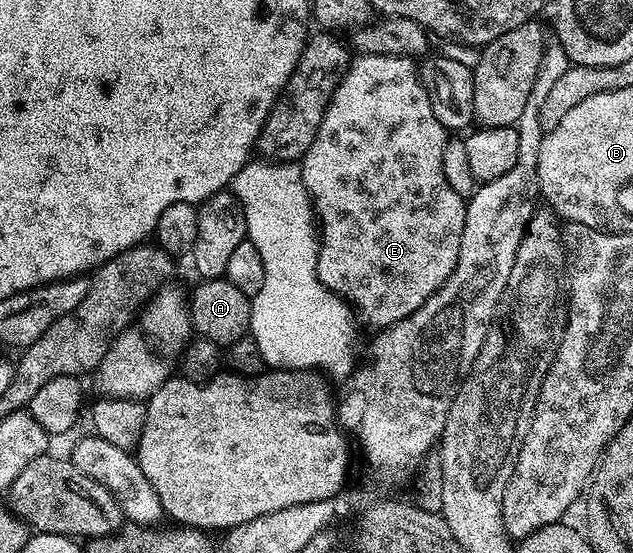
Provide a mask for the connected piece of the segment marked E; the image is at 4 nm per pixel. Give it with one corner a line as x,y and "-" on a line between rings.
358,55
351,58
350,67
346,71
346,75
340,81
340,85
336,89
336,93
332,93
332,101
328,105
328,109
324,113
324,121
320,121
320,129
316,133
316,141
312,141
312,145
308,145
308,149
300,160
302,169
302,183
306,186
306,191
310,195
310,201
314,205
314,213
316,216
317,226
320,228
320,242
318,244
318,280
329,288
330,291
337,292
338,295
348,300
357,309
357,312
363,315
370,323
375,323
375,328
381,329
391,327
396,321
400,321
404,317
408,317
412,313
416,313
416,309
420,309
420,305
424,305
424,301
428,301
428,297
432,297
432,293
436,293
436,289
440,289
440,285
444,285
444,281
448,281
448,277
452,273
452,269
456,269
456,257
460,257
460,237
464,237
464,217
466,216
467,200
460,193
456,193
456,189
452,189
452,185
448,185
448,181
444,181
444,165
442,157
444,155
444,145
448,138
447,128
440,125
440,121
436,121
436,113
432,113
432,105
428,101
426,88
416,72
414,71
415,60
410,57
399,57
396,55

